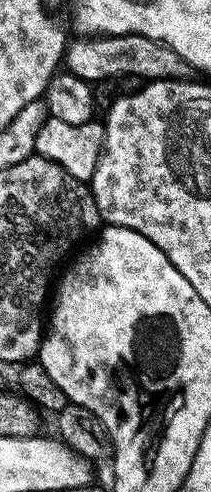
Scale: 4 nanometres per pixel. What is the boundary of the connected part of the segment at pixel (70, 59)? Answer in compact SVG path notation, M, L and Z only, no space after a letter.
M88 34L84 40L67 45L62 60L67 71L89 82L112 80L116 76L135 76L144 82L153 80L183 80L186 76L184 59L174 54L167 46L145 36L110 36Z

